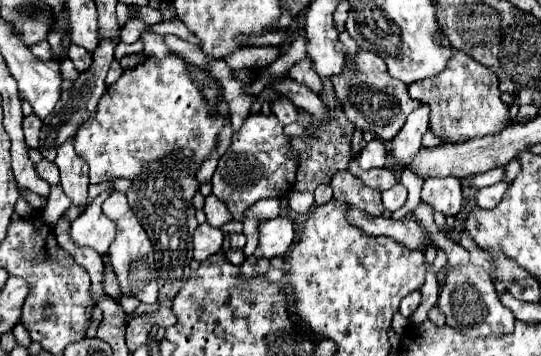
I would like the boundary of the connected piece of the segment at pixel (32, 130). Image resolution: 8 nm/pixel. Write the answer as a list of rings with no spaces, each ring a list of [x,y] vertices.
[[[31,114],[23,118],[23,132],[25,132],[25,142],[29,148],[39,146],[39,132],[41,132],[41,120],[39,116]]]

